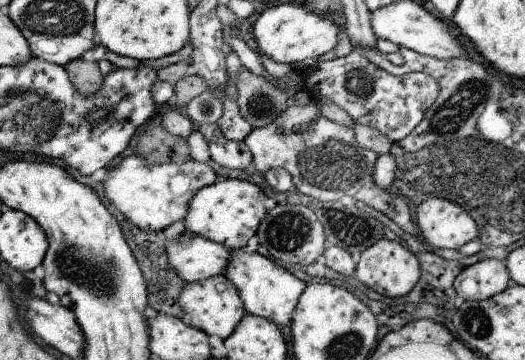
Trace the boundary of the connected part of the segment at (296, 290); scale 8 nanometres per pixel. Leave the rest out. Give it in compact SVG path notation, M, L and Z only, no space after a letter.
M231 249L230 254L224 276L239 290L246 312L270 319L278 323L278 326L289 325L308 284L274 262L264 251L248 254L241 249Z

